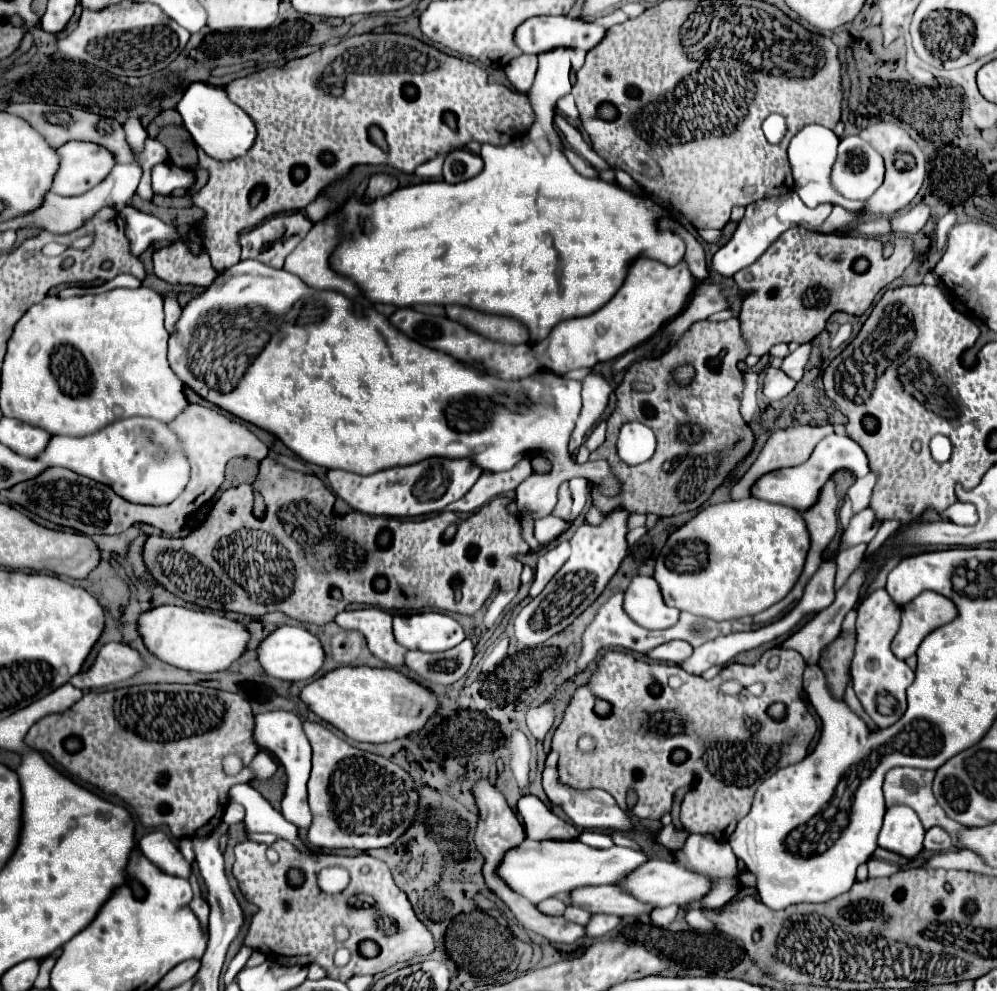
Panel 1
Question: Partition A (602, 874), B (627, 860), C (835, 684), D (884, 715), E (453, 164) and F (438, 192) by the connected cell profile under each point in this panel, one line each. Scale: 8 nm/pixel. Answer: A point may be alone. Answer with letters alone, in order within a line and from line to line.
A B
C
D
E
F

